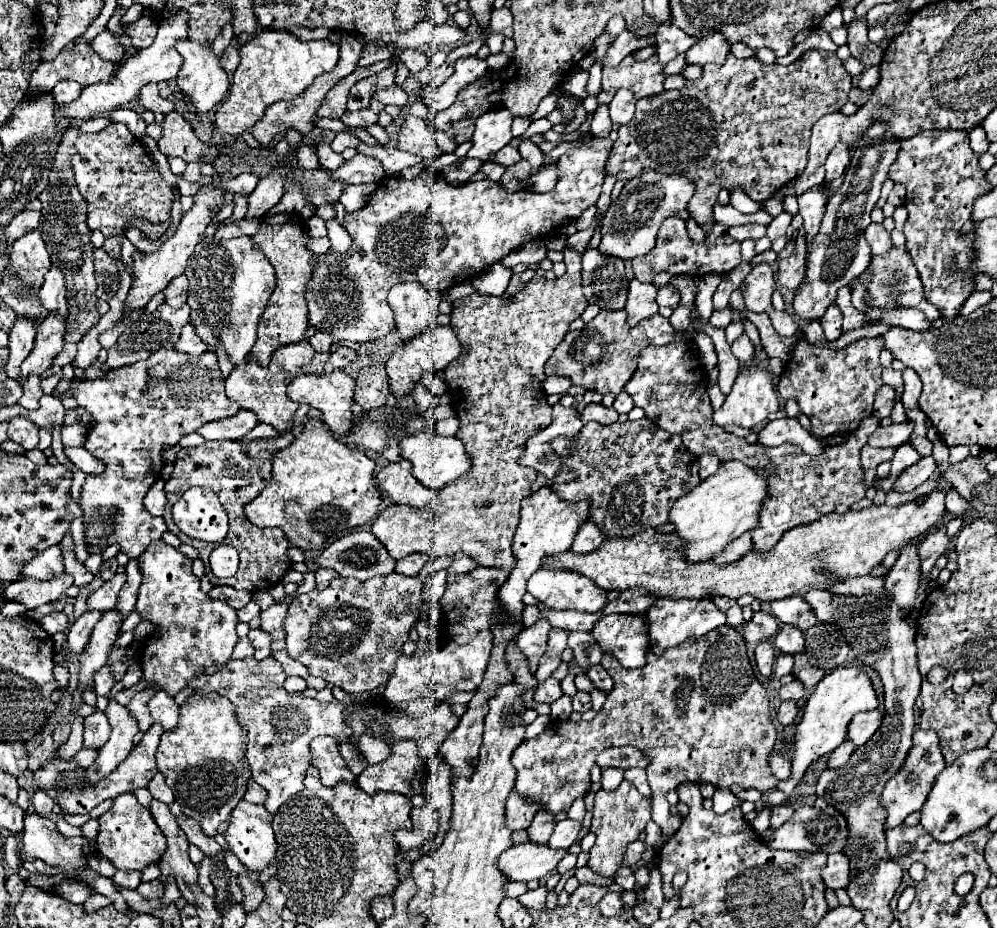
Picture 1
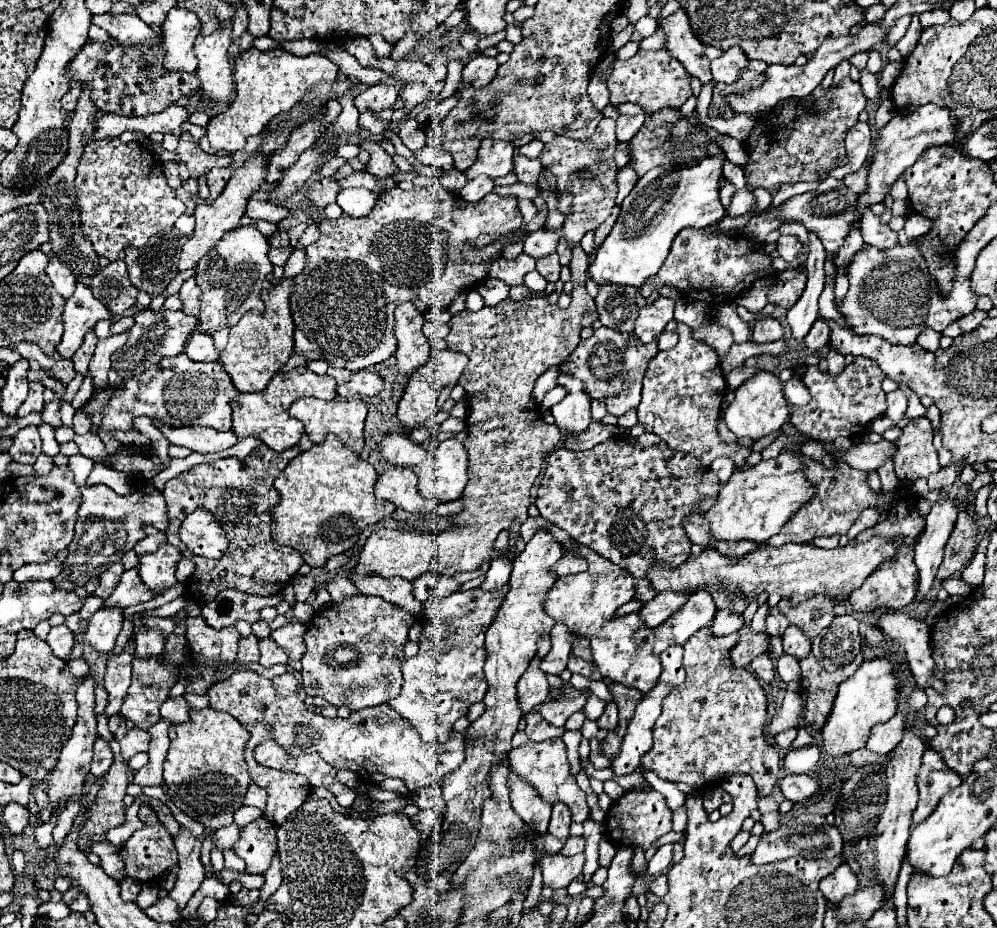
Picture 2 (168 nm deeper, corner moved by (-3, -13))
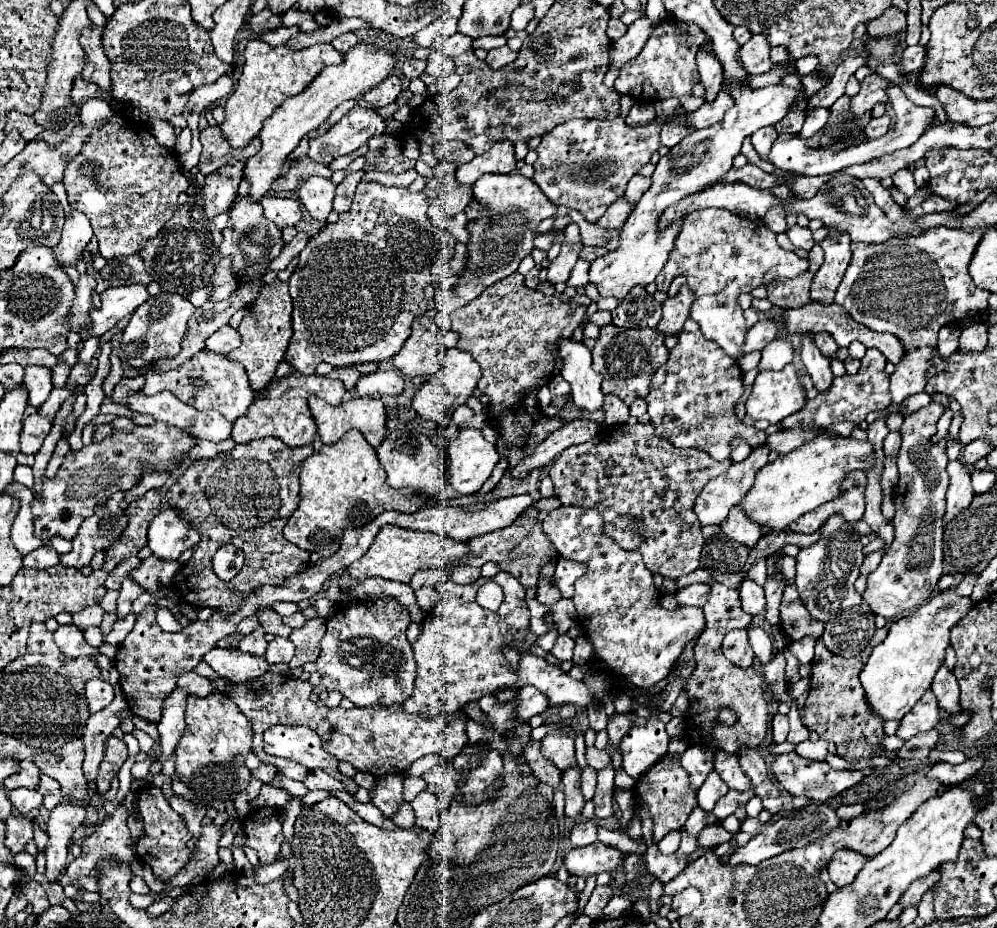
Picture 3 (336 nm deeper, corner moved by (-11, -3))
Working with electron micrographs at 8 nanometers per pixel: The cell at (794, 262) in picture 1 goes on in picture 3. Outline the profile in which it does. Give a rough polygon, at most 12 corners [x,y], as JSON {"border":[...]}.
{"border":[[814,275],[778,279],[768,285],[768,299],[782,309],[810,301]]}

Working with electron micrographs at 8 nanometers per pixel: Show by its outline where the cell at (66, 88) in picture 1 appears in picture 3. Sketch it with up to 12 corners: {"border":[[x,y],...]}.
{"border":[[82,77],[74,81],[72,101],[96,97],[98,89],[94,83],[84,81]]}

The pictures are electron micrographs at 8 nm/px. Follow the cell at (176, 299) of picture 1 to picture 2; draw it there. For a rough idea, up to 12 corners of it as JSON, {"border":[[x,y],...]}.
{"border":[[196,279],[184,281],[180,299],[182,311],[200,315],[200,287]]}

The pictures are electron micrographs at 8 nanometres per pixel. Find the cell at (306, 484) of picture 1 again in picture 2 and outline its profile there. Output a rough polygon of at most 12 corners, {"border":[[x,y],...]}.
{"border":[[336,435],[276,479],[272,537],[310,567],[394,513]]}

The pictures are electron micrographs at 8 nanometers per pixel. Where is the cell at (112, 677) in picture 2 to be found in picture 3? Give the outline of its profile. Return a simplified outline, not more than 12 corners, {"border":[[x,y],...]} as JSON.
{"border":[[122,687],[114,701],[88,717],[84,727],[84,775],[96,779],[104,741],[126,709]]}

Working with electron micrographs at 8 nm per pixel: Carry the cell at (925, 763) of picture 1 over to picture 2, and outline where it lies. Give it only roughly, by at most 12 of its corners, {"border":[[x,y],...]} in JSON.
{"border":[[926,749],[916,777],[920,799],[914,825],[936,809],[962,777]]}

